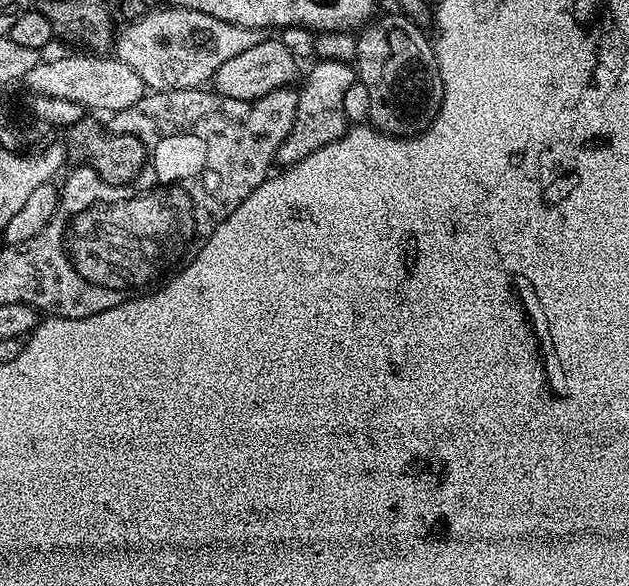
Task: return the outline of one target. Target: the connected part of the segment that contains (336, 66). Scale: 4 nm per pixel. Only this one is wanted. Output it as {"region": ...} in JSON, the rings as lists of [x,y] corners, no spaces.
{"region":[[[319,59],[316,67],[307,75],[303,87],[298,88],[299,100],[297,113],[293,117],[293,129],[289,129],[289,137],[277,149],[275,163],[286,169],[301,165],[308,159],[309,153],[317,153],[317,149],[325,149],[325,145],[333,145],[349,130],[347,123],[347,94],[351,86],[356,86],[357,72],[351,63]]]}

